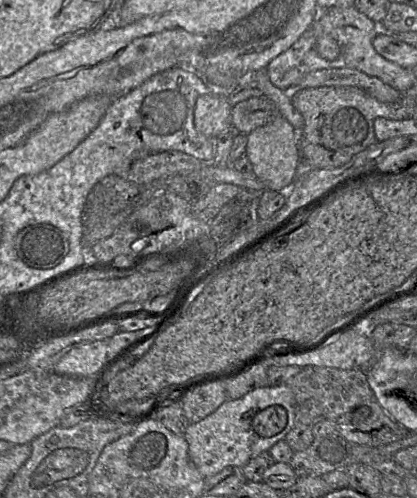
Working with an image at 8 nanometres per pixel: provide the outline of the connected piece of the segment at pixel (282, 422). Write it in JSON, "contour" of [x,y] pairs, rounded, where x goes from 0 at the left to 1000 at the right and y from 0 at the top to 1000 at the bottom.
{"contour":[[[691,771],[609,781],[571,801],[542,801],[511,829],[448,857],[451,914],[487,960],[549,936],[583,938],[683,880],[707,853],[707,799]]]}

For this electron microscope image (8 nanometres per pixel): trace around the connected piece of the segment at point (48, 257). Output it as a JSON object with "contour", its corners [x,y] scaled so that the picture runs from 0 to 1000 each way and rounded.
{"contour":[[[120,450],[84,452],[43,468],[36,500],[46,518],[70,536],[120,540],[163,510],[165,484],[151,466],[129,460]]]}

